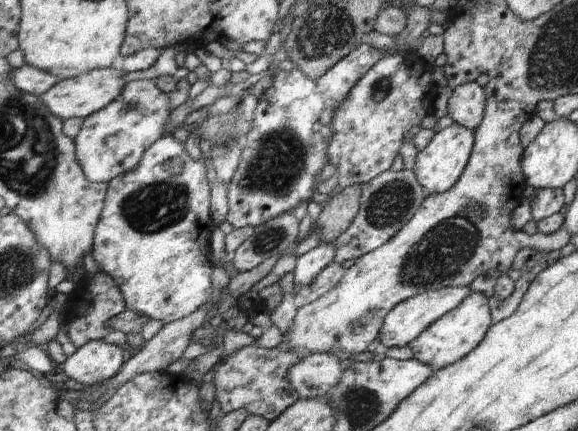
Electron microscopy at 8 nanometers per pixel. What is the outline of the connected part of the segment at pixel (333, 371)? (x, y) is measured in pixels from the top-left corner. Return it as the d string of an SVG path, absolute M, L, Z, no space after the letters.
M320 352L301 358L288 369L286 378L301 398L323 398L341 381L344 373L339 357Z

